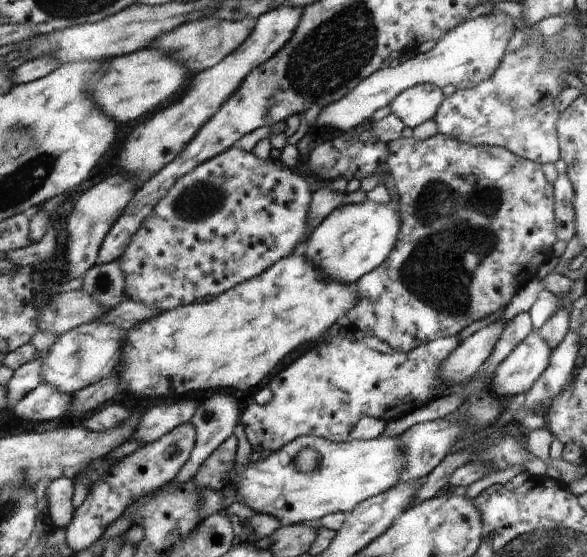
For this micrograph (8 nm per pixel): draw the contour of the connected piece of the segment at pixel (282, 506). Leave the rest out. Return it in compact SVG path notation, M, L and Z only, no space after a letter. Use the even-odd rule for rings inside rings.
M302 435L280 450L271 453L266 459L260 458L255 463L250 461L240 470L232 467L226 474L227 483L222 490L228 491L232 500L246 504L250 510L277 518L281 526L305 524L307 527L316 528L322 516L334 514L334 512L352 512L363 500L371 499L387 491L390 486L398 484L399 476L403 474L406 463L402 445L399 444L399 436L386 438L380 435L370 440L352 439L351 442L337 443L322 437ZM302 448L312 449L319 456L317 467L312 472L297 470L296 457Z

